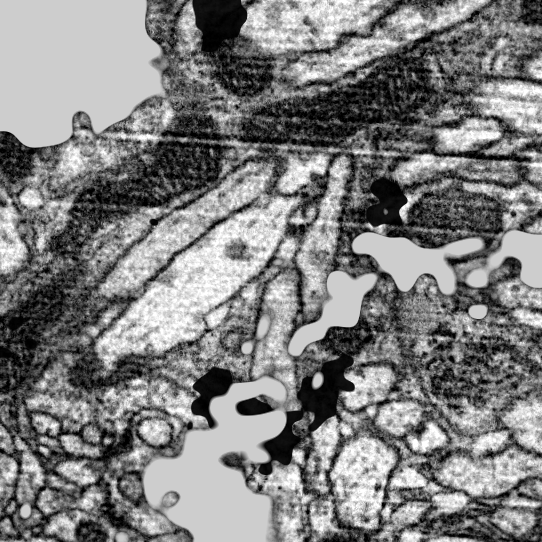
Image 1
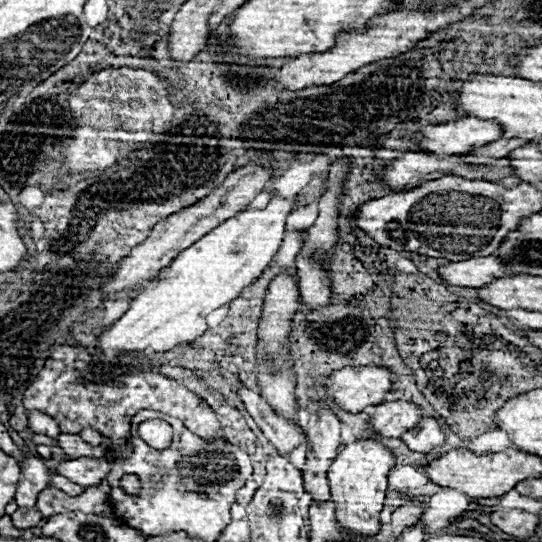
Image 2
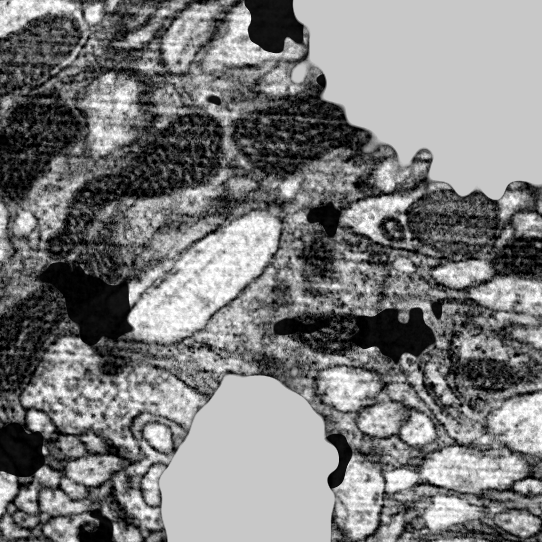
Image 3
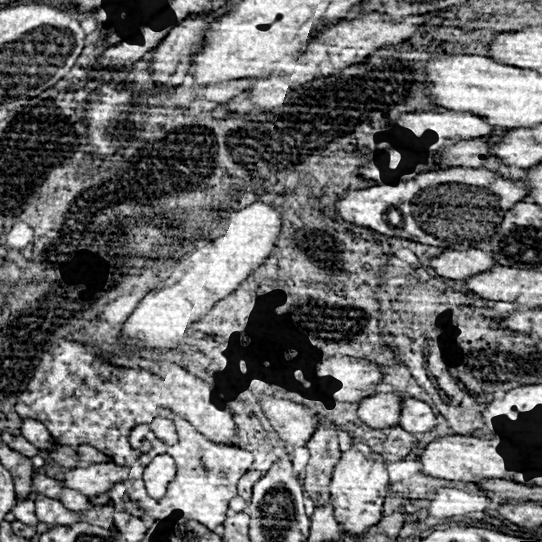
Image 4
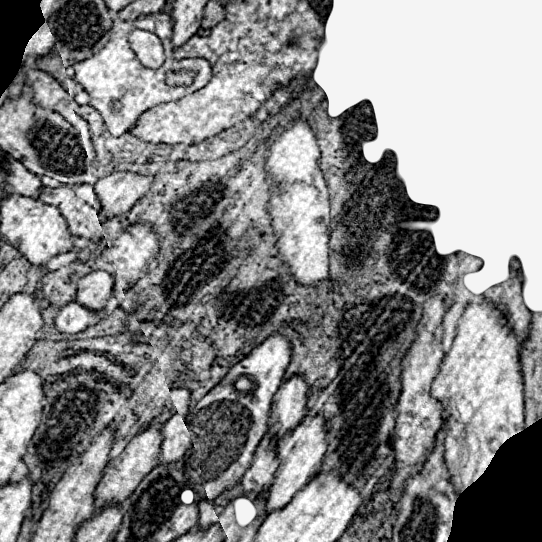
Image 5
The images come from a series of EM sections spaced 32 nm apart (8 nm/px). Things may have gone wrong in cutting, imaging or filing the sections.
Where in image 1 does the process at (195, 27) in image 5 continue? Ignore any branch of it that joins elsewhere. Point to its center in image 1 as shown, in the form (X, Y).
(85, 473)

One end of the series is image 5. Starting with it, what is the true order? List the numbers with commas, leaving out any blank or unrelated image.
5, 4, 3, 2, 1

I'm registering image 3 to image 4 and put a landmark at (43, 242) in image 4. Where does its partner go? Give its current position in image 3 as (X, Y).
(47, 232)

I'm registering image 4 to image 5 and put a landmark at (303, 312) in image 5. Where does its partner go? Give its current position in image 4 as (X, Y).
(300, 203)

